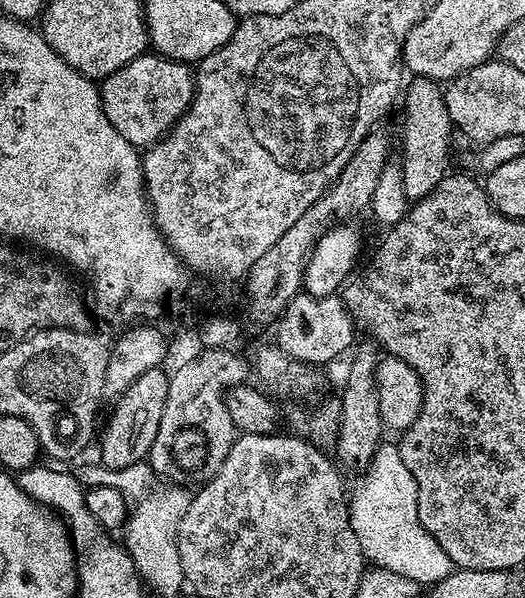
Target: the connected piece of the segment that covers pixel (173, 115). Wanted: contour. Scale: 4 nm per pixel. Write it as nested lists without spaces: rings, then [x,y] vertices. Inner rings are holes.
[[[146,53],[135,57],[135,61],[127,61],[123,69],[115,69],[106,79],[100,80],[99,90],[103,111],[107,113],[107,121],[127,137],[127,141],[138,149],[148,148],[168,135],[169,130],[185,116],[185,111],[193,103],[195,90],[195,71],[188,63],[177,59],[168,59],[166,55]]]

